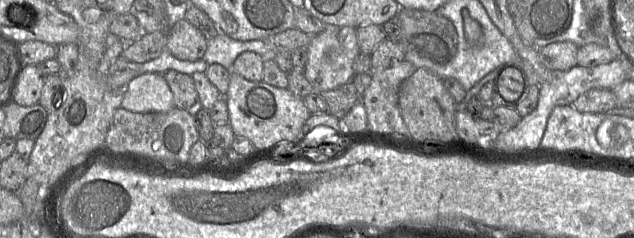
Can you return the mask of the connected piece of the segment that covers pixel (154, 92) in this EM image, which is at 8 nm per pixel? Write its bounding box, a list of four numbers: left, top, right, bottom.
[121,72,175,113]

